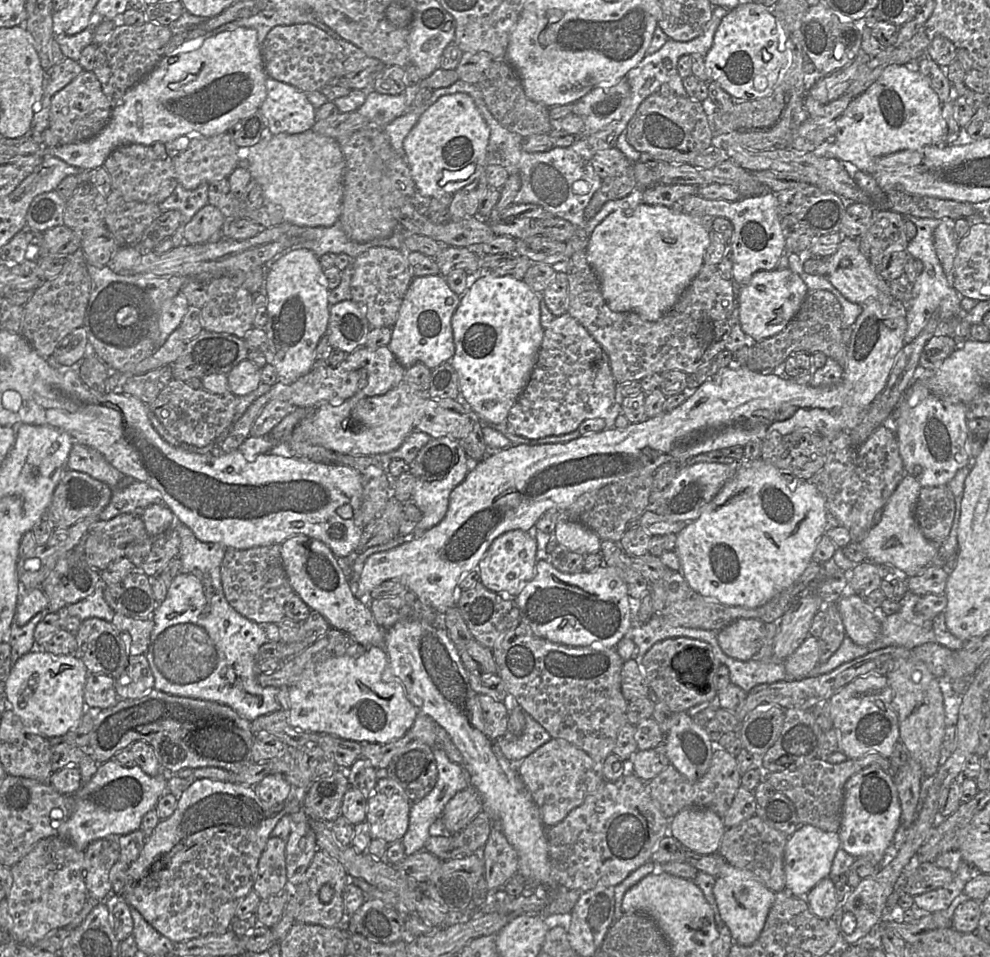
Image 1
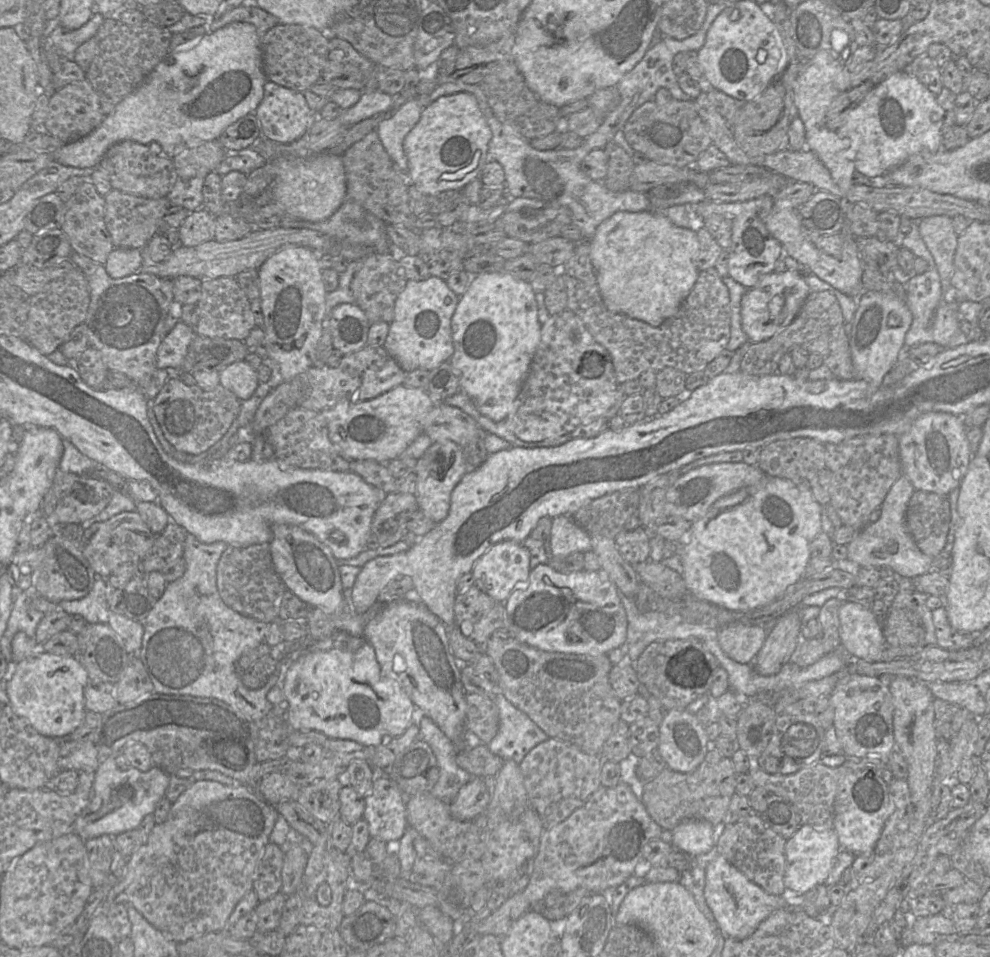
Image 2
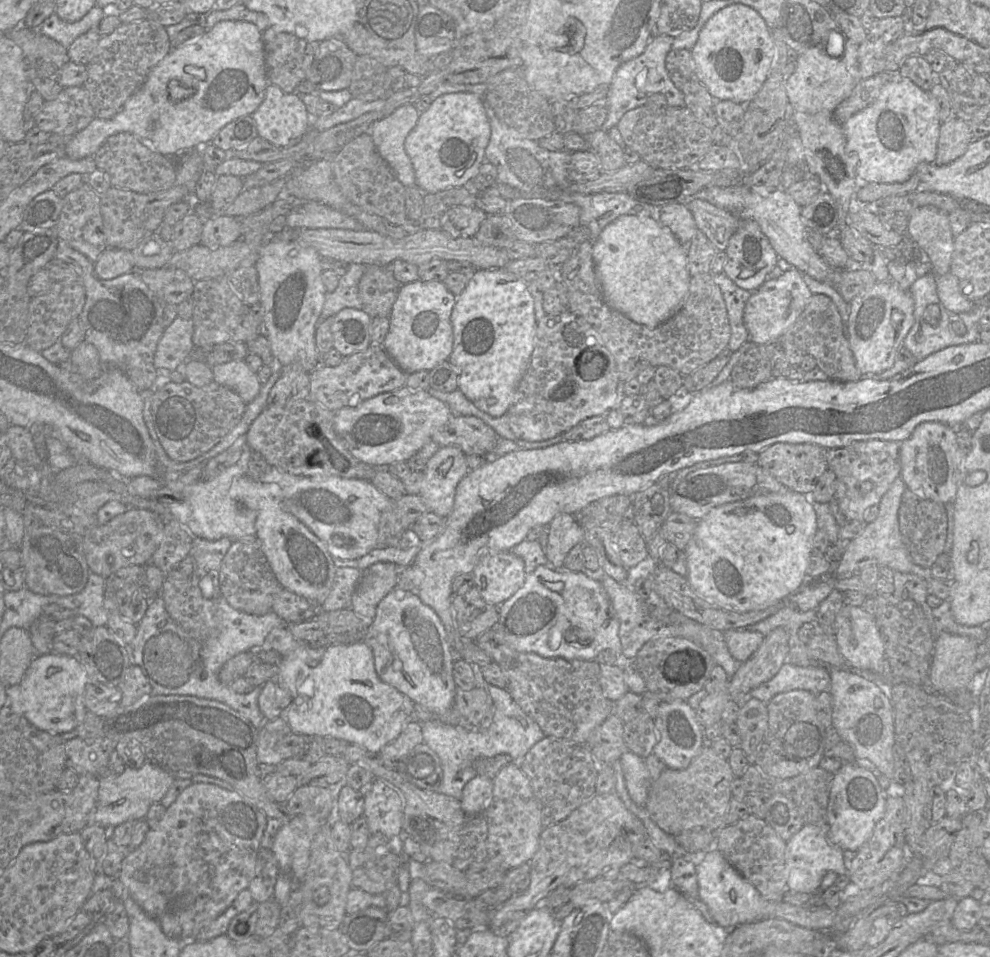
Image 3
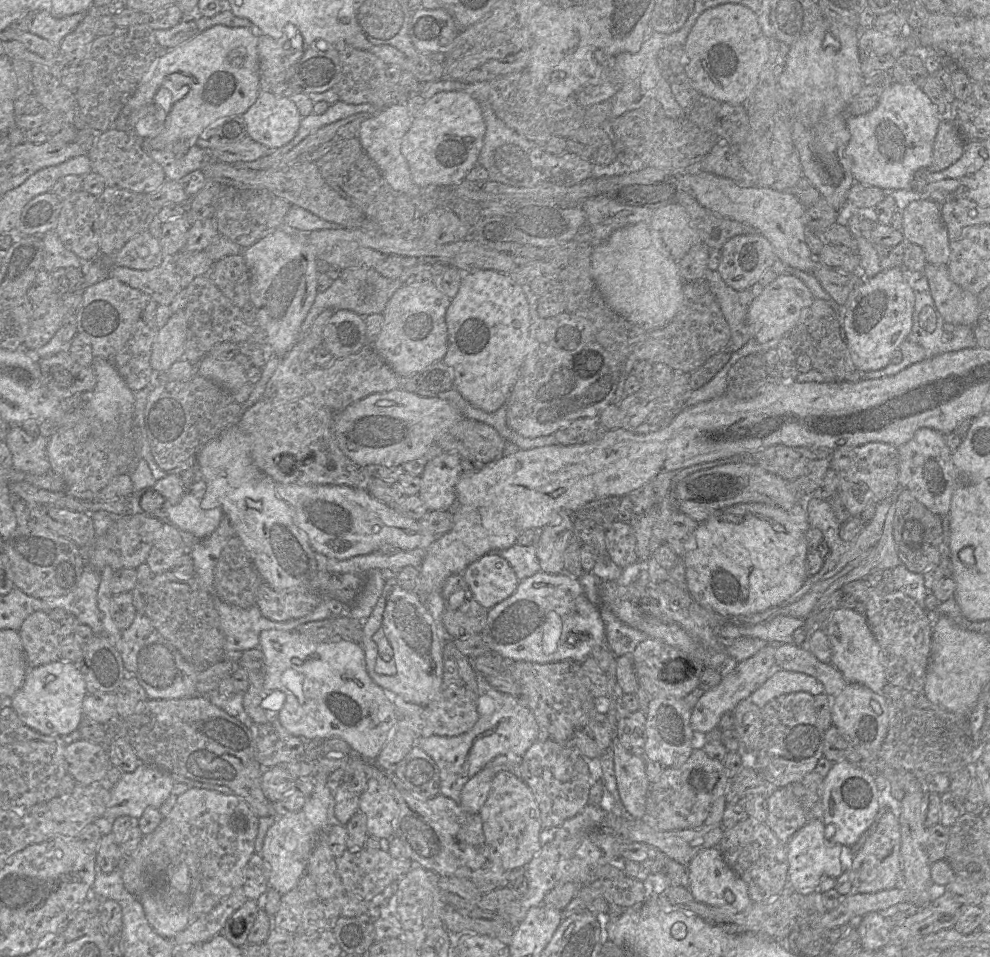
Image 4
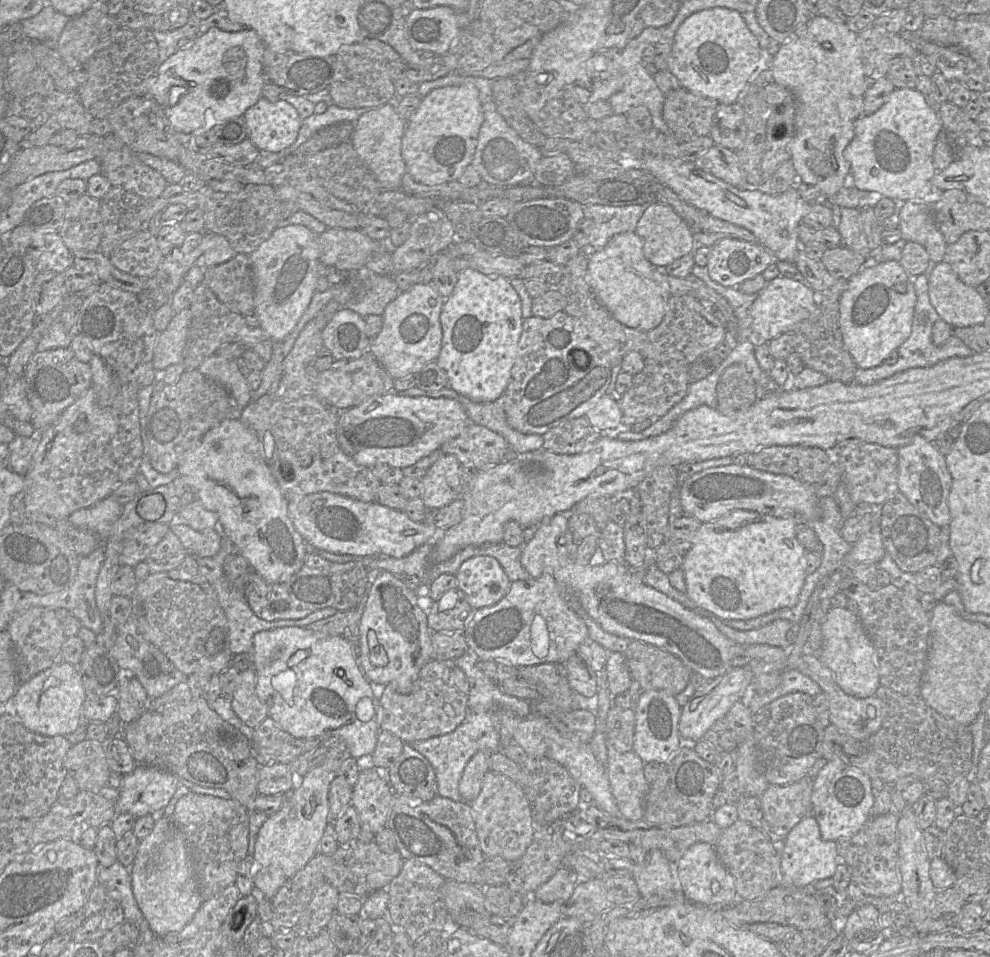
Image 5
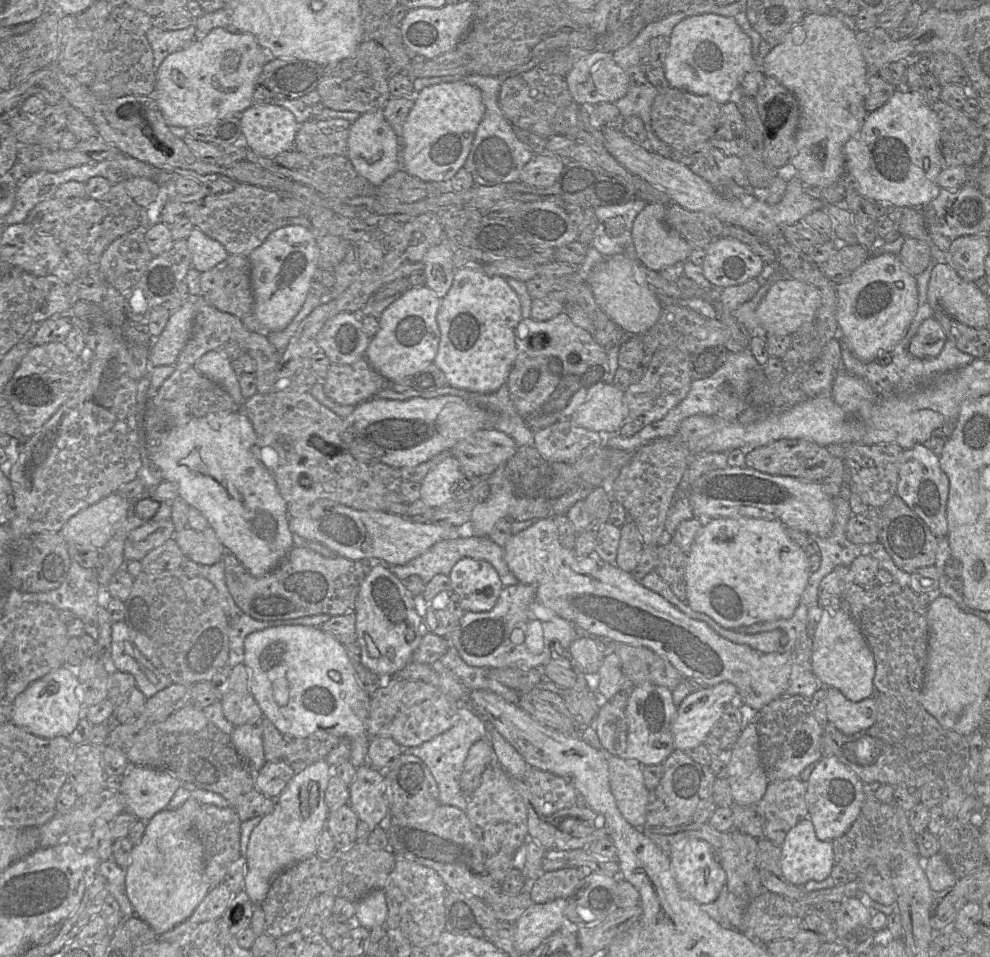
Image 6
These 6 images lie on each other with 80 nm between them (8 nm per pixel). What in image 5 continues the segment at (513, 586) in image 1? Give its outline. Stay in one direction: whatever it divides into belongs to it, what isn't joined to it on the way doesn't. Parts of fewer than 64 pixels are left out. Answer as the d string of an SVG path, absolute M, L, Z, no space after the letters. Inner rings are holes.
M474 556L462 563L456 573L457 589L462 591L473 610L493 606L509 591L511 581L500 563L491 556Z

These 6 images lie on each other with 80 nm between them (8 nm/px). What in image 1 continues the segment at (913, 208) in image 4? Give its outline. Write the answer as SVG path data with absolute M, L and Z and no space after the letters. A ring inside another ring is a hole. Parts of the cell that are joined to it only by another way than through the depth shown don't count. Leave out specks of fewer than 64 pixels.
M952 219L943 220L934 231L934 247L943 271L951 285L954 260L957 255L958 241Z

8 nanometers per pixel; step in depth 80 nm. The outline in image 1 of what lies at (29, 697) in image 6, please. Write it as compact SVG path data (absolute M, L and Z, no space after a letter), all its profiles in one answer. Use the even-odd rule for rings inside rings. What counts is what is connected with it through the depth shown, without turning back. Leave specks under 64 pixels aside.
M34 649L13 664L4 681L4 698L30 732L47 739L62 737L80 724L85 713L87 676L84 663L75 655L54 655Z

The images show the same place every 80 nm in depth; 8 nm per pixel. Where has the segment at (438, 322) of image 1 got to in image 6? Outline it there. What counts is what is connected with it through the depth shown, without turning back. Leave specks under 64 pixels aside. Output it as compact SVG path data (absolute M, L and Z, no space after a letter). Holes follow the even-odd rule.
M410 287L383 311L378 319L379 330L370 339L365 357L371 366L390 383L396 383L406 377L412 377L424 366L434 362L440 343L440 330L437 323L440 303L441 299L428 287Z

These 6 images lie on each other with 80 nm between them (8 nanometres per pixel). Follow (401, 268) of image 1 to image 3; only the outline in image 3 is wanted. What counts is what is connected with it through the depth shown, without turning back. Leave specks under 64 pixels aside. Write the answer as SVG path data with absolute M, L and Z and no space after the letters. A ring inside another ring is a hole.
M367 265L358 284L362 310L372 318L389 317L401 286L390 265Z

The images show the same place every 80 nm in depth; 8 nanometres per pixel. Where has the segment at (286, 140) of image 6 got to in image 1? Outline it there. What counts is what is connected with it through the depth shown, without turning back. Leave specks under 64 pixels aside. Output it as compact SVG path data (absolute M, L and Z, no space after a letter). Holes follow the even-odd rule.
M267 77L266 89L266 99L259 109L271 134L299 134L312 129L316 109L306 93L270 77Z

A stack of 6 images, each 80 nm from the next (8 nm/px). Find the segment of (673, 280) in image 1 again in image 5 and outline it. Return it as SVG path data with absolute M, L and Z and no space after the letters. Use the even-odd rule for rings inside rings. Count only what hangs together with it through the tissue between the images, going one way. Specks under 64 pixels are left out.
M635 232L614 236L605 247L590 255L587 268L587 282L598 301L618 322L639 331L652 330L662 322L671 297L667 277L664 269L653 266L645 258L642 239Z

